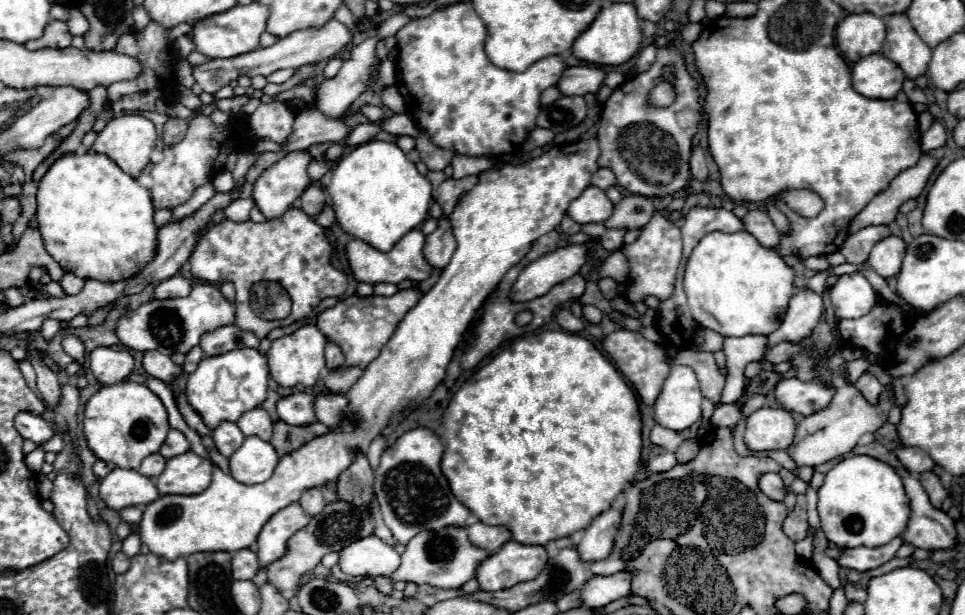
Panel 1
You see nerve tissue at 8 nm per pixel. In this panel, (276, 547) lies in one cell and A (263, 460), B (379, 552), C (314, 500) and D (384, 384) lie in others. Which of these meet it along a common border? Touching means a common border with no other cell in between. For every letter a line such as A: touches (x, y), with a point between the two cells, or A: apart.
A: apart
B: apart
C: touches (303, 509)
D: touches (273, 515)

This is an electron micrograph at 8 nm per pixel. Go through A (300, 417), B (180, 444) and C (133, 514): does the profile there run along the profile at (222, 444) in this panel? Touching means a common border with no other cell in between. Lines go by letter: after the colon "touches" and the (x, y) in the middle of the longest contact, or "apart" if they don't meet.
A: apart
B: apart
C: apart

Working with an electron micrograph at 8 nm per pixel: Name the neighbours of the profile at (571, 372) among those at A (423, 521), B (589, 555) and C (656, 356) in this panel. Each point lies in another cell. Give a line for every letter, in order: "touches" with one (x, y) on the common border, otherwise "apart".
A: touches (447, 480)
B: touches (597, 516)
C: touches (623, 377)

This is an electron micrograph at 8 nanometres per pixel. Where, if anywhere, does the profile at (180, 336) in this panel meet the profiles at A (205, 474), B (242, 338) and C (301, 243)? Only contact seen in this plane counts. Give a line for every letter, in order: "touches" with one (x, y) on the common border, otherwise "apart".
A: apart
B: touches (212, 329)
C: touches (207, 282)

